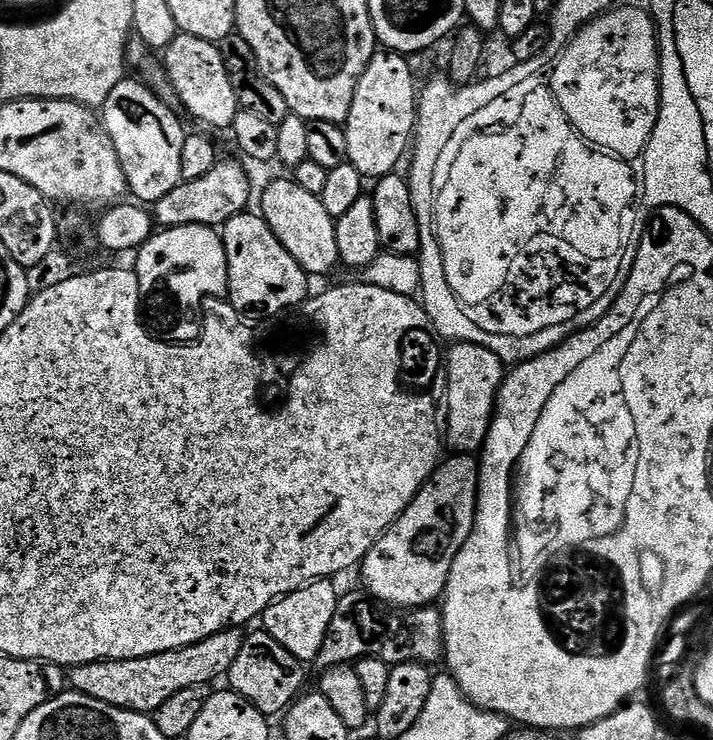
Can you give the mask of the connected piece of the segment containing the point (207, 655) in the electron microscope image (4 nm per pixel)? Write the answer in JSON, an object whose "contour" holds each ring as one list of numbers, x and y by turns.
{"contour":[[243,627,227,628,210,638,206,638,197,644,191,644,178,650,170,650,162,654,154,654,146,658,134,658,133,660,99,660,89,664,77,664,75,668,67,673,71,691,81,692,90,698,98,698,98,702,106,702,115,708,130,710,131,712,143,712,151,714,162,706,178,690,186,690,189,686,211,685,212,680,227,677,228,672,234,666,234,661,238,658,238,653,242,651,246,632]]}

